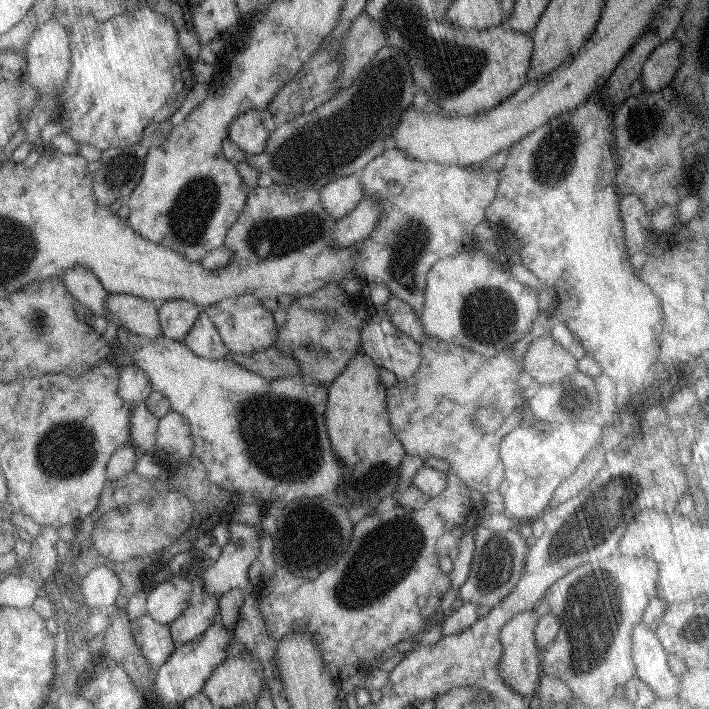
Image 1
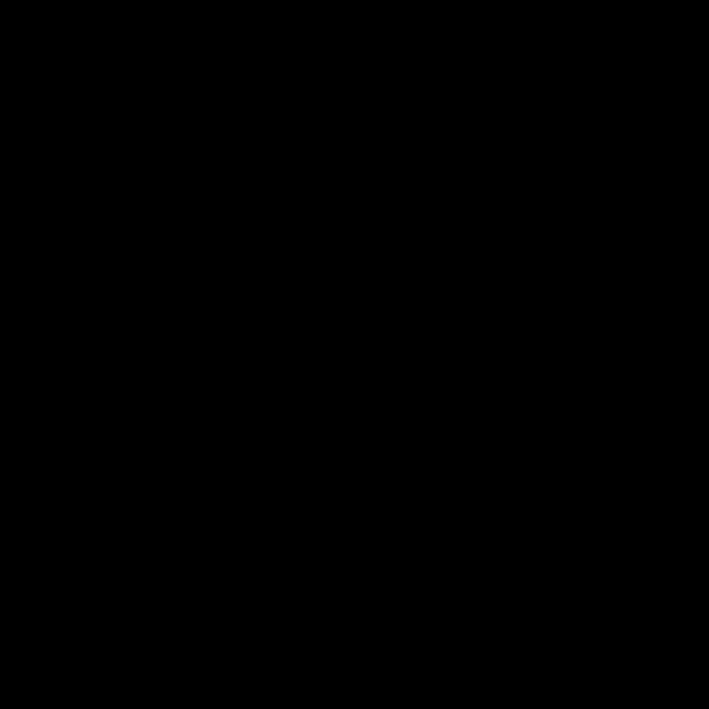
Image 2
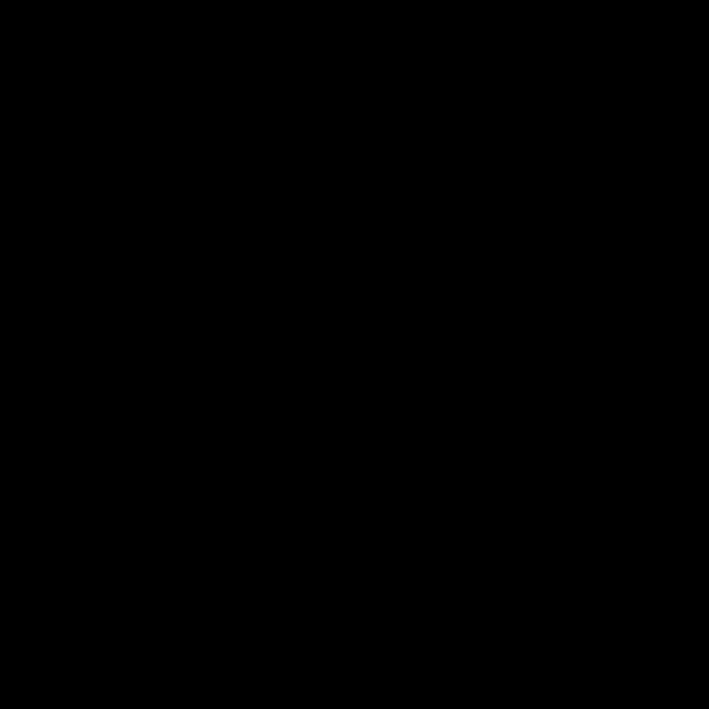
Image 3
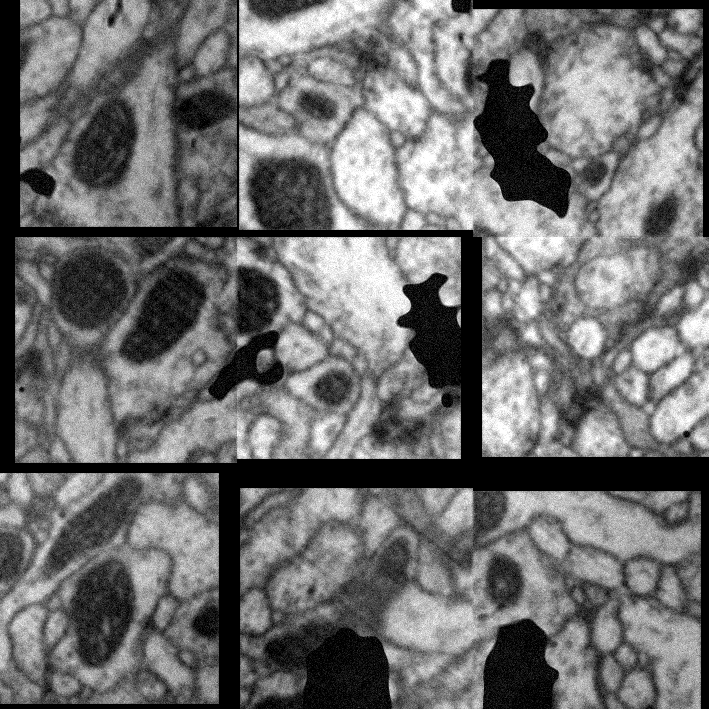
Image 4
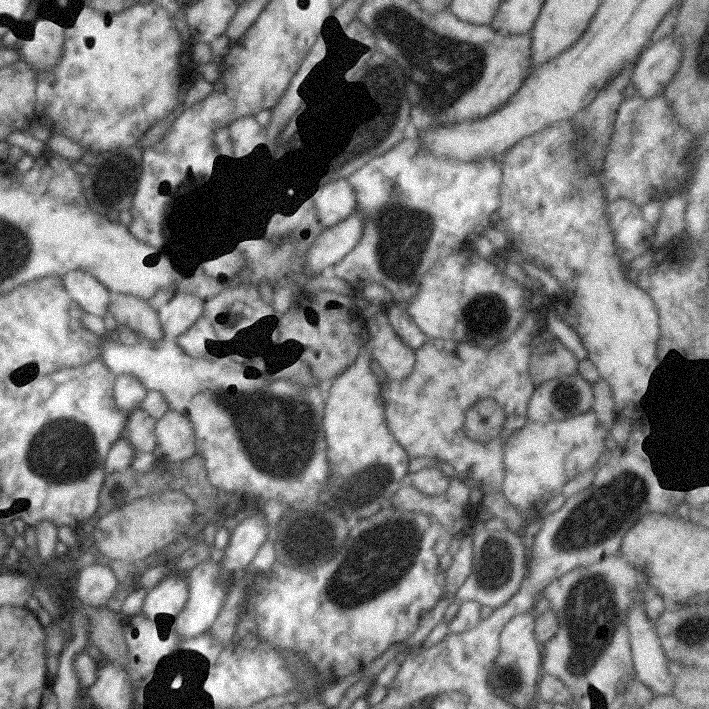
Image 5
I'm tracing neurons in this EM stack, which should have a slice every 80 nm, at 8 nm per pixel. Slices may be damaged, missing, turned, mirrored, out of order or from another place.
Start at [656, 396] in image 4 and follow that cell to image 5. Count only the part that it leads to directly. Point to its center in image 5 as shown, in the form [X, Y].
[208, 593]

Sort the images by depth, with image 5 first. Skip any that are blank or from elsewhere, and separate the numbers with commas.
5, 1, 4

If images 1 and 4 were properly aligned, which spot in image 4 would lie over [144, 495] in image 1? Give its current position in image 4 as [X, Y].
[626, 243]

